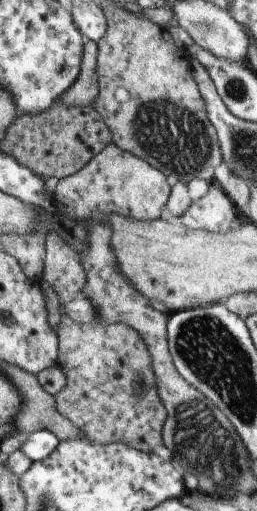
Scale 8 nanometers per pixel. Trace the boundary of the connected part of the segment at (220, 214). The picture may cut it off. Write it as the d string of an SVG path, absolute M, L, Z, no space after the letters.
M209 182L207 192L199 197L196 201L182 212L180 217L181 222L190 229L204 230L210 233L220 233L229 230L229 224L236 216L235 206L229 203L230 198L223 192L223 189L217 184Z

